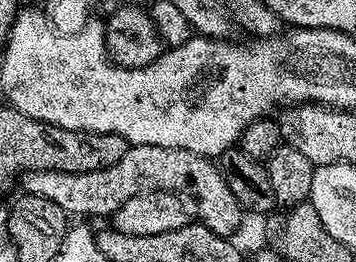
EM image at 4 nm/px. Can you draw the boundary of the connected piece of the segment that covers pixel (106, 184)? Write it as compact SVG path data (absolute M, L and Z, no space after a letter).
M133 145L128 148L125 155L121 155L121 159L117 159L117 163L113 163L113 167L105 167L101 171L89 171L88 173L66 173L65 171L57 171L50 169L49 171L33 171L32 173L24 173L21 177L21 187L23 193L29 195L41 195L51 202L57 203L57 207L61 207L69 215L80 213L80 218L91 219L87 217L103 217L110 218L112 213L119 210L119 205L125 203L125 199L136 197L138 193L148 193L154 189L160 189L166 193L178 193L184 198L189 199L195 213L202 224L209 226L213 232L222 237L230 238L231 233L235 233L239 229L239 224L243 221L245 210L240 205L239 200L233 195L233 191L229 191L229 183L225 183L225 179L221 175L218 164L210 157L202 157L193 151L185 151L184 149L174 149L173 147L153 147L152 145Z

